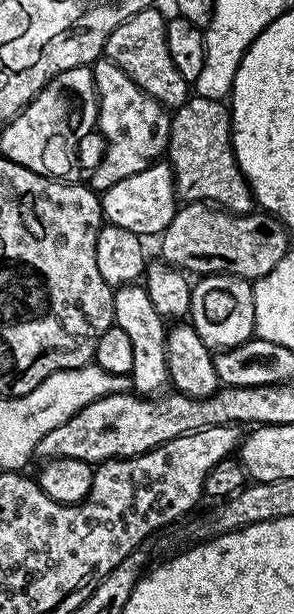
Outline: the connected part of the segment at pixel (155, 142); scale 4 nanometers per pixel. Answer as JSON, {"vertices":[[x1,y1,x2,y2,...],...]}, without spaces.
{"vertices":[[98,60,92,63,91,66,93,76,94,76,94,88,97,90,98,101,98,120,96,129,100,131,102,137,105,138,106,148,105,155,102,158,102,162,92,171,91,174,91,185,94,190,98,192,104,192,110,190,115,184,119,184,119,180,127,180,127,176,135,176,135,172,143,172,143,168,153,165,154,162,158,161,166,153,167,147,169,145,169,120,171,117,170,111,166,107,162,106,161,103,156,102,153,97,147,92,143,92,139,88,139,84,135,84,135,80,131,80,131,76,127,76,127,72,123,72,118,68,114,62,108,60]]}

